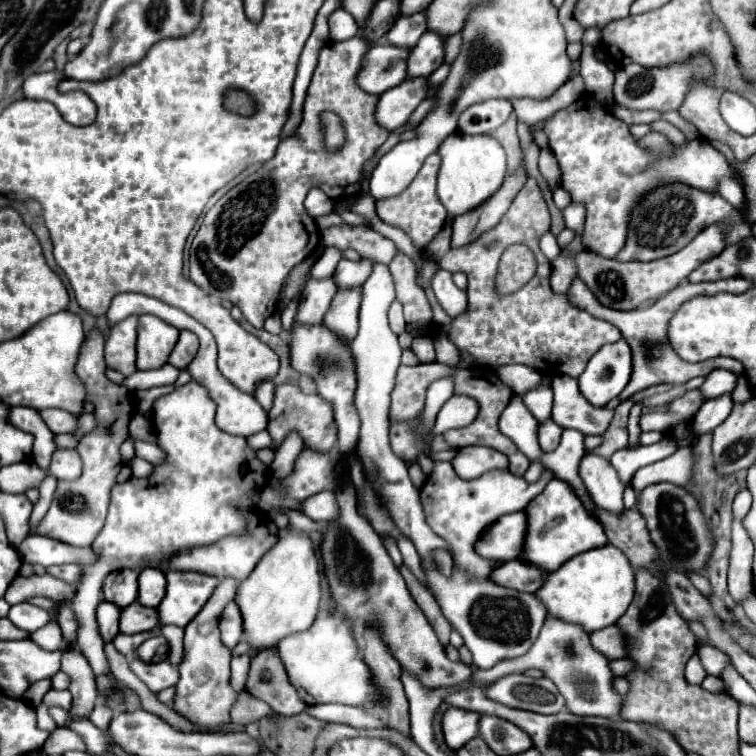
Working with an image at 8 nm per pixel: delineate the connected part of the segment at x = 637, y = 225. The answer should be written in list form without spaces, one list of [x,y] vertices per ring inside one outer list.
[[[682,184],[660,186],[658,190],[652,190],[650,194],[646,194],[644,200],[636,206],[632,220],[630,220],[628,242],[622,248],[622,252],[616,256],[616,260],[650,262],[650,260],[670,256],[682,250],[700,230],[718,221],[724,222],[726,246],[753,235],[751,225],[744,220],[742,214],[740,218],[740,211],[736,211],[734,206],[728,206],[728,202],[724,202],[722,196],[708,194],[708,192],[682,186]]]

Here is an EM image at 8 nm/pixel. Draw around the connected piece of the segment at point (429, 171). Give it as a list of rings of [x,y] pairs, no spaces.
[[[438,154],[428,156],[426,162],[422,164],[418,176],[412,180],[412,184],[402,194],[376,202],[376,212],[380,214],[380,220],[390,226],[402,228],[414,240],[416,246],[426,246],[426,242],[430,242],[440,232],[440,228],[448,216],[446,208],[440,204],[440,200],[436,196],[438,168],[440,168],[440,156]]]

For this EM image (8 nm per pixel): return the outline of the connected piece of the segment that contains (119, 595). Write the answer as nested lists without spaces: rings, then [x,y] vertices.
[[[132,568],[110,572],[104,580],[104,600],[106,602],[124,600],[124,602],[114,602],[114,604],[118,604],[120,608],[130,606],[138,594],[138,574],[140,572]]]

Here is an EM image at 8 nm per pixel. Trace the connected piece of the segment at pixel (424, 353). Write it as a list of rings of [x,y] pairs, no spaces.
[[[416,336],[414,342],[412,342],[412,350],[422,362],[434,360],[434,344],[432,344],[430,336]]]

